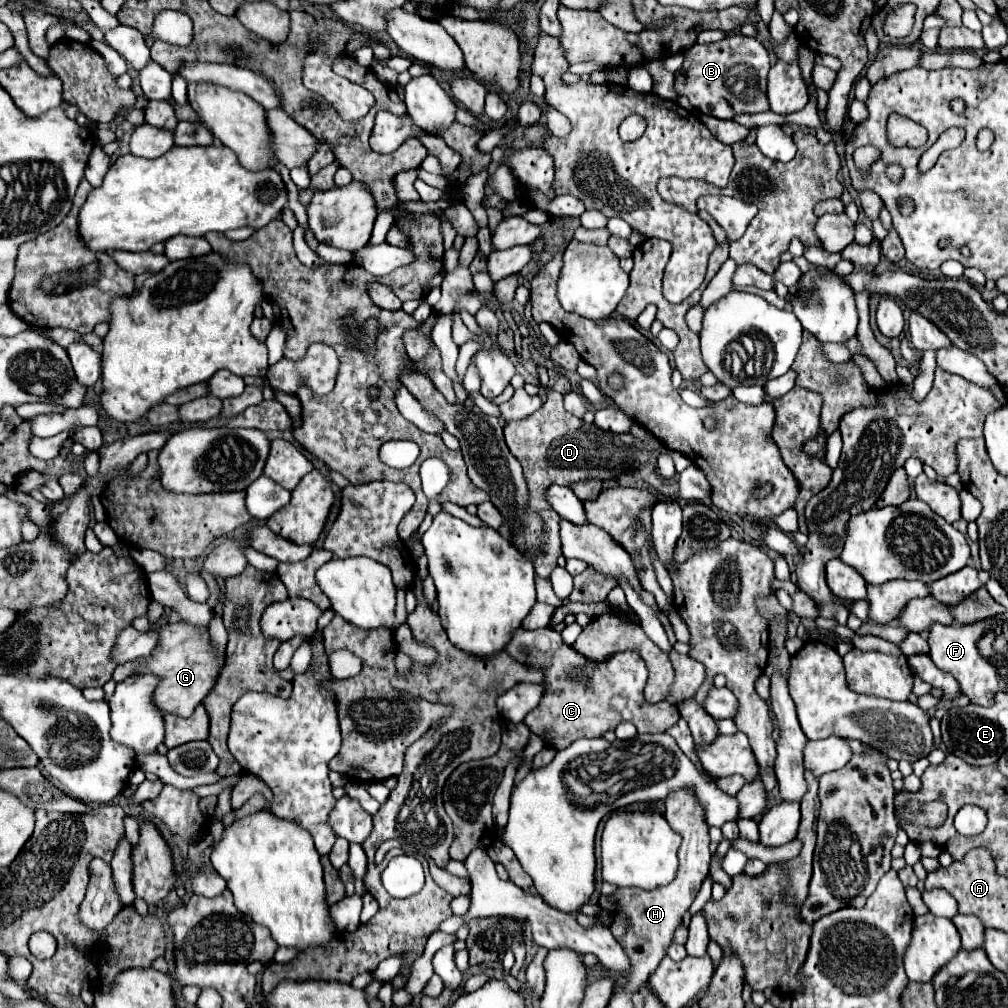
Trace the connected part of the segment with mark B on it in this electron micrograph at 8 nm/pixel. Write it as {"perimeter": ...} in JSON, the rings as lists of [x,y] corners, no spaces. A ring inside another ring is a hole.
{"perimeter":[[[733,34],[713,44],[693,44],[685,52],[683,68],[675,74],[677,96],[687,96],[691,106],[701,114],[711,114],[729,120],[735,114],[757,114],[769,110],[767,102],[767,72],[769,52],[749,36]]]}

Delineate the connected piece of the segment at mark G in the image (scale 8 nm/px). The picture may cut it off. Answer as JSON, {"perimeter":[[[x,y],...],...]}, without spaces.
{"perimeter":[[[185,622],[175,624],[163,624],[155,626],[159,632],[159,642],[151,656],[147,656],[145,666],[141,666],[139,674],[153,672],[161,676],[161,682],[155,690],[155,704],[165,714],[177,714],[177,716],[191,716],[195,706],[203,702],[203,698],[213,690],[213,684],[217,682],[217,676],[223,668],[223,658],[219,658],[213,650],[211,636],[207,628],[193,628]]]}

